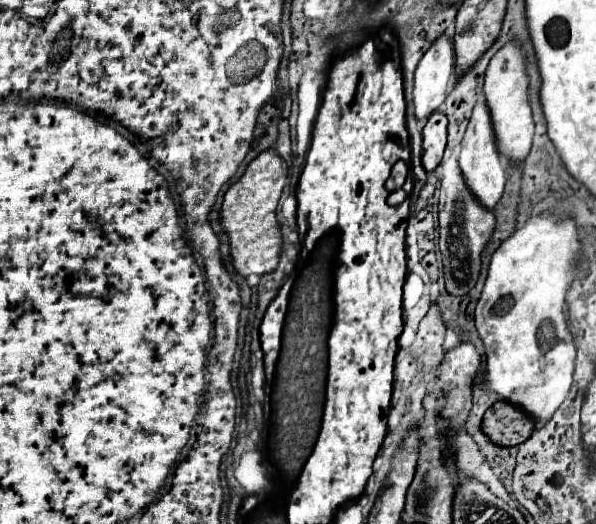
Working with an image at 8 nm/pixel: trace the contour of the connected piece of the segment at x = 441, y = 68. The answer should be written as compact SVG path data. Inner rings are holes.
M442 33L430 49L424 53L416 67L414 79L414 113L418 121L424 121L436 111L452 83L454 45L446 33Z

